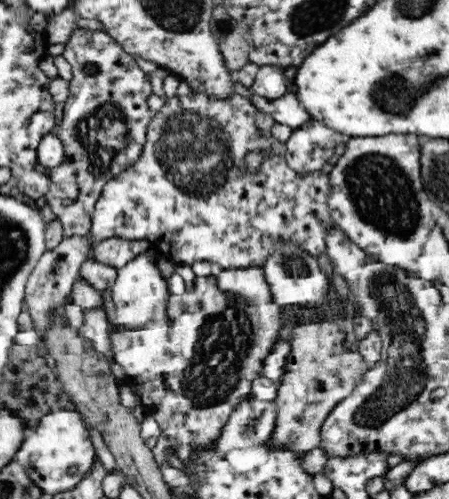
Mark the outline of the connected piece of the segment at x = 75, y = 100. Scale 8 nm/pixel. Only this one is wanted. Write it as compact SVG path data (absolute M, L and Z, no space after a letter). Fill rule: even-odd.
M76 27L74 28L74 31L71 31L70 37L63 44L64 49L61 55L68 62L68 65L70 65L70 69L72 70L72 79L68 81L68 99L60 107L60 111L64 116L62 117L62 121L60 121L60 125L55 126L55 135L62 141L62 146L64 146L64 159L56 167L49 168L50 183L46 193L42 197L42 204L48 205L57 217L57 220L61 222L61 225L64 228L64 237L70 237L74 234L86 235L91 231L95 206L98 199L100 199L100 196L102 195L104 185L106 185L108 181L112 181L114 177L118 177L120 173L124 173L126 169L130 169L130 167L132 167L142 155L147 141L147 127L154 115L154 113L150 110L148 100L154 93L149 77L141 71L134 56L126 53L122 49L122 46L113 37L110 37L110 34L107 34L104 30L90 30L89 28Z

